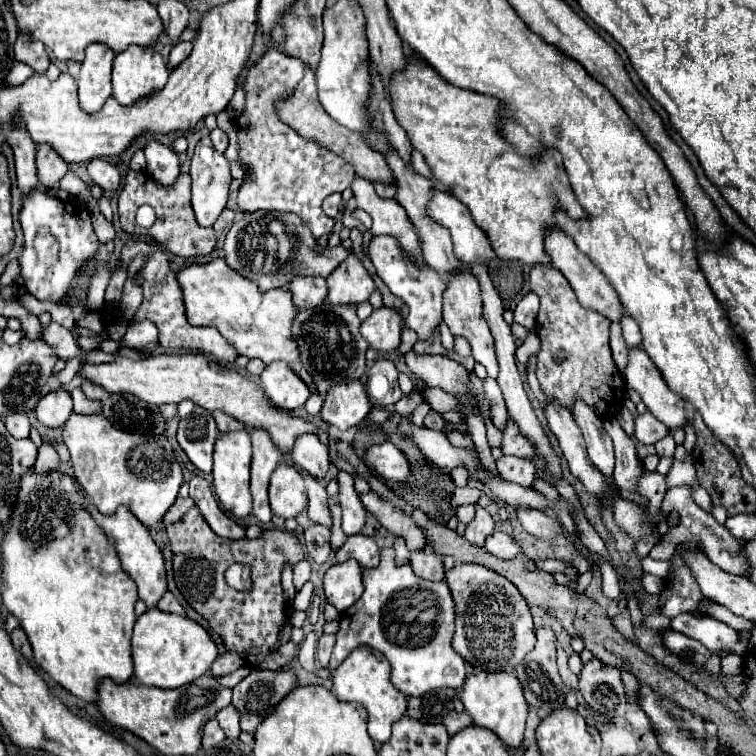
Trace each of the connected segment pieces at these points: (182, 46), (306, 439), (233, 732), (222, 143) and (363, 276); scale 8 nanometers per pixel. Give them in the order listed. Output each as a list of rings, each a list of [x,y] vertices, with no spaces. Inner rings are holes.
[[[180,42],[180,44],[176,44],[174,48],[172,48],[172,52],[170,52],[170,62],[168,62],[168,68],[174,68],[174,66],[178,66],[188,54],[192,52],[192,42]]]
[[[302,434],[300,438],[296,438],[292,448],[292,458],[302,470],[312,474],[314,478],[326,476],[330,466],[328,448],[314,434]]]
[[[232,704],[226,706],[226,708],[222,708],[216,714],[216,720],[218,720],[220,728],[224,730],[224,734],[230,740],[238,740],[238,736],[240,736],[240,718],[238,718],[238,710]]]
[[[220,128],[212,130],[212,132],[210,132],[210,138],[212,138],[214,148],[216,148],[218,152],[224,152],[224,150],[228,148],[228,136],[226,136],[226,134],[224,134]]]
[[[354,254],[326,278],[326,284],[328,296],[324,302],[330,306],[358,304],[368,300],[374,292],[374,280]]]

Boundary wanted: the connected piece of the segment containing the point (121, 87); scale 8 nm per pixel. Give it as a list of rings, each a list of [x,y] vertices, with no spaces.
[[[130,46],[116,54],[112,70],[114,98],[120,104],[132,104],[138,98],[162,88],[168,80],[168,68],[164,58],[154,48]]]

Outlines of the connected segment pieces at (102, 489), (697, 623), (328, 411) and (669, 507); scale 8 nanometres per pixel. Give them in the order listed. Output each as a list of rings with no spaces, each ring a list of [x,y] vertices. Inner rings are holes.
[[[72,414],[62,428],[62,438],[72,456],[74,476],[76,476],[80,488],[84,490],[86,498],[98,508],[100,514],[112,516],[112,514],[116,514],[118,506],[126,506],[146,528],[154,528],[156,524],[162,522],[168,508],[176,502],[184,476],[182,476],[182,466],[174,458],[174,450],[166,436],[148,438],[142,434],[122,432],[122,430],[114,428],[102,414],[92,414],[92,416],[90,414],[88,416]]]
[[[674,616],[670,618],[670,626],[678,632],[684,632],[696,640],[702,640],[708,644],[708,648],[718,654],[718,650],[728,650],[732,654],[744,654],[748,650],[748,644],[738,640],[738,632],[730,628],[728,624],[716,620],[716,618],[694,618],[694,616]]]
[[[352,380],[346,384],[336,384],[324,396],[322,420],[338,430],[348,430],[358,426],[370,412],[370,400],[366,394],[366,386],[360,380]]]
[[[678,486],[678,488],[672,488],[666,496],[664,496],[664,502],[662,502],[662,512],[664,516],[668,516],[668,512],[676,510],[686,504],[686,506],[692,506],[694,498],[692,498],[692,486]]]

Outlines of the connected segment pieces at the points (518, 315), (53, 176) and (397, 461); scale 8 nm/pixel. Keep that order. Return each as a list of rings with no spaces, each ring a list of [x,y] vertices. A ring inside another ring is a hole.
[[[528,292],[514,308],[514,322],[532,330],[536,326],[538,310],[540,310],[540,298],[534,292]]]
[[[44,144],[36,148],[36,166],[38,180],[46,190],[52,190],[52,186],[60,182],[62,176],[68,172],[68,164],[50,146]]]
[[[388,442],[366,448],[364,462],[372,470],[376,470],[376,474],[380,474],[384,480],[402,484],[410,476],[408,456],[400,448],[396,448],[394,444],[388,444]]]

